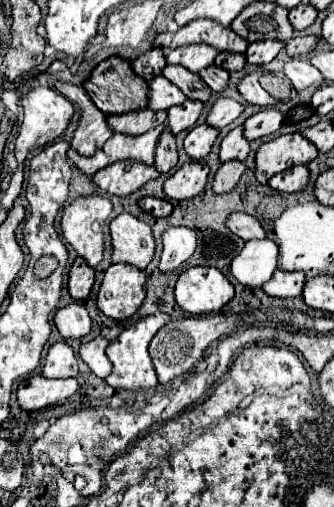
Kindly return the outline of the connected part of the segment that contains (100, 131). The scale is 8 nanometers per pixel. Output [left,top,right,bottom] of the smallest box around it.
[54,82,114,156]

